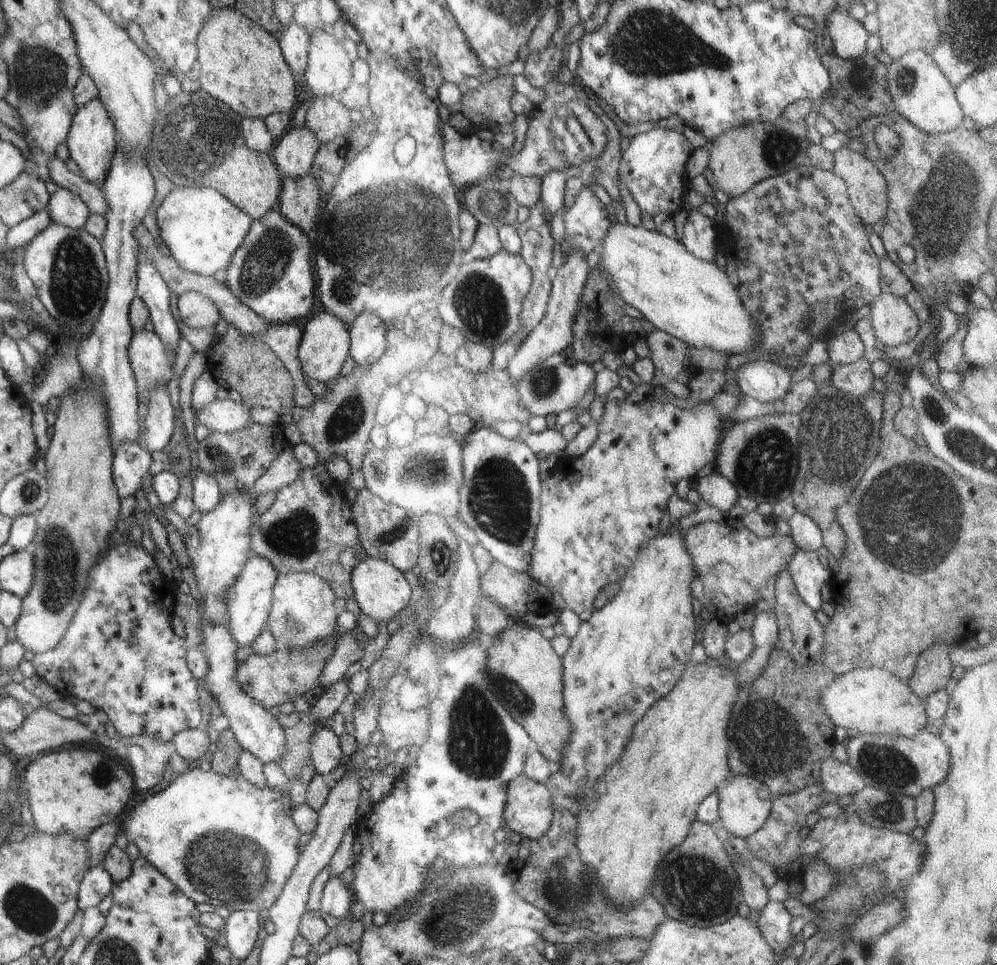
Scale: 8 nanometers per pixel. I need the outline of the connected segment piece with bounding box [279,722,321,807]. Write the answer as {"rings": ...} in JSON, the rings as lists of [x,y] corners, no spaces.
{"rings":[[[299,722],[292,727],[283,728],[286,735],[286,752],[281,758],[279,765],[282,767],[288,784],[286,784],[285,794],[290,798],[294,807],[301,805],[306,800],[306,794],[310,780],[315,775],[315,768],[310,758],[310,736],[320,728],[321,724],[306,724]]]}

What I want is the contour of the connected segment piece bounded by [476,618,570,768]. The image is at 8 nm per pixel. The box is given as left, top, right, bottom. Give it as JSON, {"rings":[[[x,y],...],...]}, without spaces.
{"rings":[[[515,618],[508,620],[504,628],[499,632],[477,636],[486,652],[484,658],[484,676],[486,682],[490,684],[492,692],[496,694],[502,706],[510,713],[510,716],[520,725],[532,740],[538,744],[540,754],[549,760],[551,768],[558,768],[562,759],[562,750],[570,739],[570,721],[566,720],[562,698],[562,662],[554,651],[551,641],[546,639],[541,633],[542,630],[527,626]]]}

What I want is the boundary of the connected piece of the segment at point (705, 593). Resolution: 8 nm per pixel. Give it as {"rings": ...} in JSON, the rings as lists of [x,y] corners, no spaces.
{"rings":[[[742,520],[715,523],[705,521],[699,523],[683,534],[684,546],[694,565],[691,594],[704,608],[706,617],[728,624],[742,611],[748,611],[756,602],[765,600],[770,604],[775,602],[775,582],[778,574],[784,572],[797,550],[792,537],[779,532],[774,536],[760,537],[750,532]]]}

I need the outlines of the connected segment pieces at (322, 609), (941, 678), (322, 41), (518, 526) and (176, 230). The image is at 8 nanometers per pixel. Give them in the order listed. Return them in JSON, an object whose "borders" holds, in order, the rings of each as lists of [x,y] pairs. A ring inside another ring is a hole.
{"borders":[[[[308,572],[279,573],[275,580],[273,599],[266,620],[270,628],[276,648],[298,653],[303,648],[312,648],[316,641],[335,636],[339,631],[336,620],[338,612],[334,608],[336,596],[330,585],[320,576]]],[[[934,644],[918,656],[914,674],[909,678],[908,684],[918,698],[925,700],[935,692],[947,688],[953,667],[946,644]]],[[[320,28],[311,34],[308,62],[300,83],[308,86],[315,97],[328,98],[343,94],[352,82],[351,61],[343,42],[336,39],[331,29]]],[[[476,428],[460,442],[462,484],[458,515],[474,531],[495,563],[528,572],[539,522],[540,468],[530,448],[520,440],[506,440],[490,428]]],[[[176,188],[172,194],[165,195],[157,207],[156,218],[160,238],[178,266],[209,277],[228,268],[253,221],[214,188]]]]}

